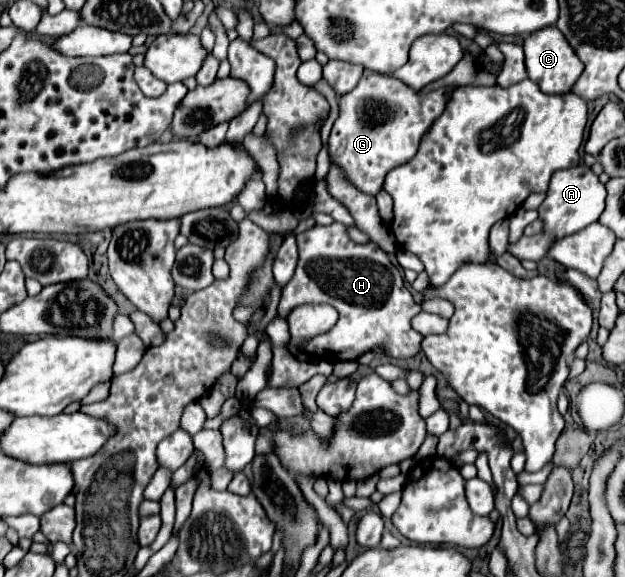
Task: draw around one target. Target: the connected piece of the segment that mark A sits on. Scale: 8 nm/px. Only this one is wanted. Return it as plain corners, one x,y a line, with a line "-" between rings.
578,165
574,169
556,171
554,179
550,181
550,187
548,187
548,197
538,207
540,219
544,223
542,233
536,237
520,237
518,243
508,245
508,251
512,255
516,255
518,259
540,261
546,257
550,243
564,239
568,235
574,235
574,233
586,229
588,225
596,223
600,219
604,207
606,207
606,187
598,181
598,177
592,173
592,169
588,165

